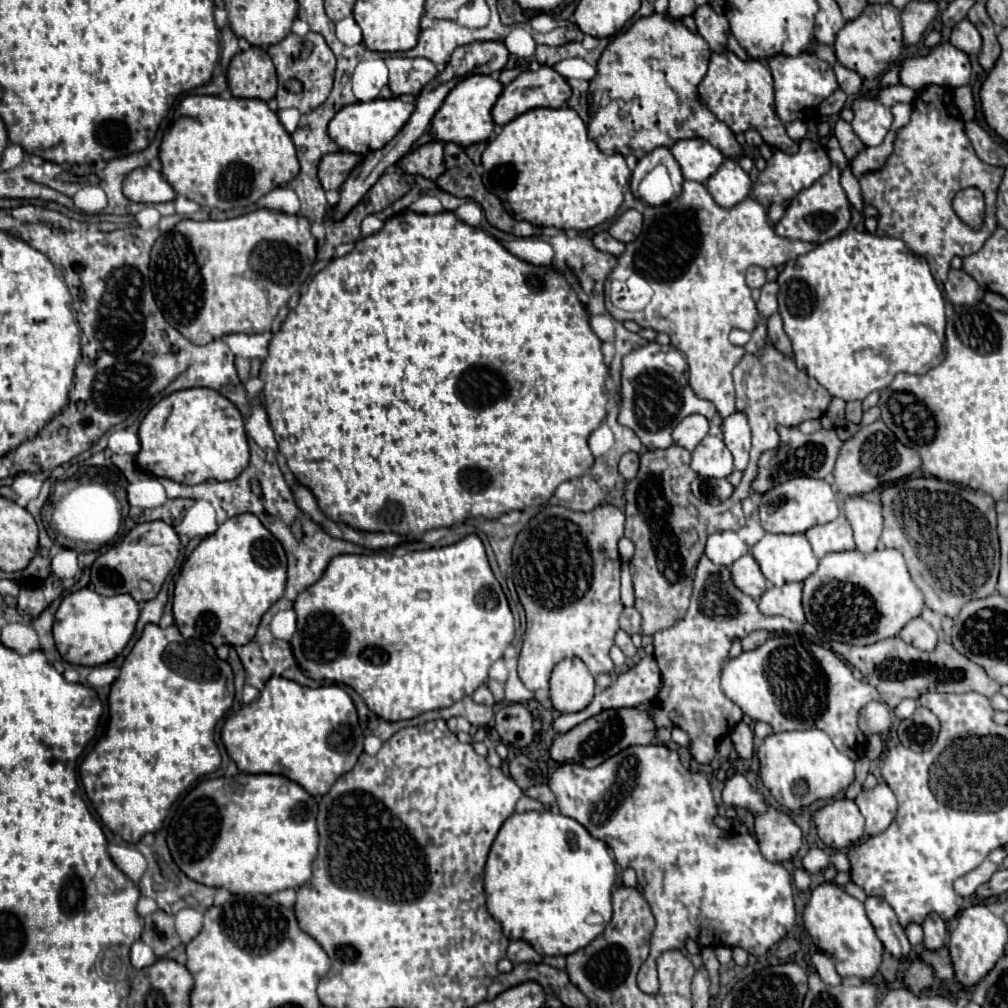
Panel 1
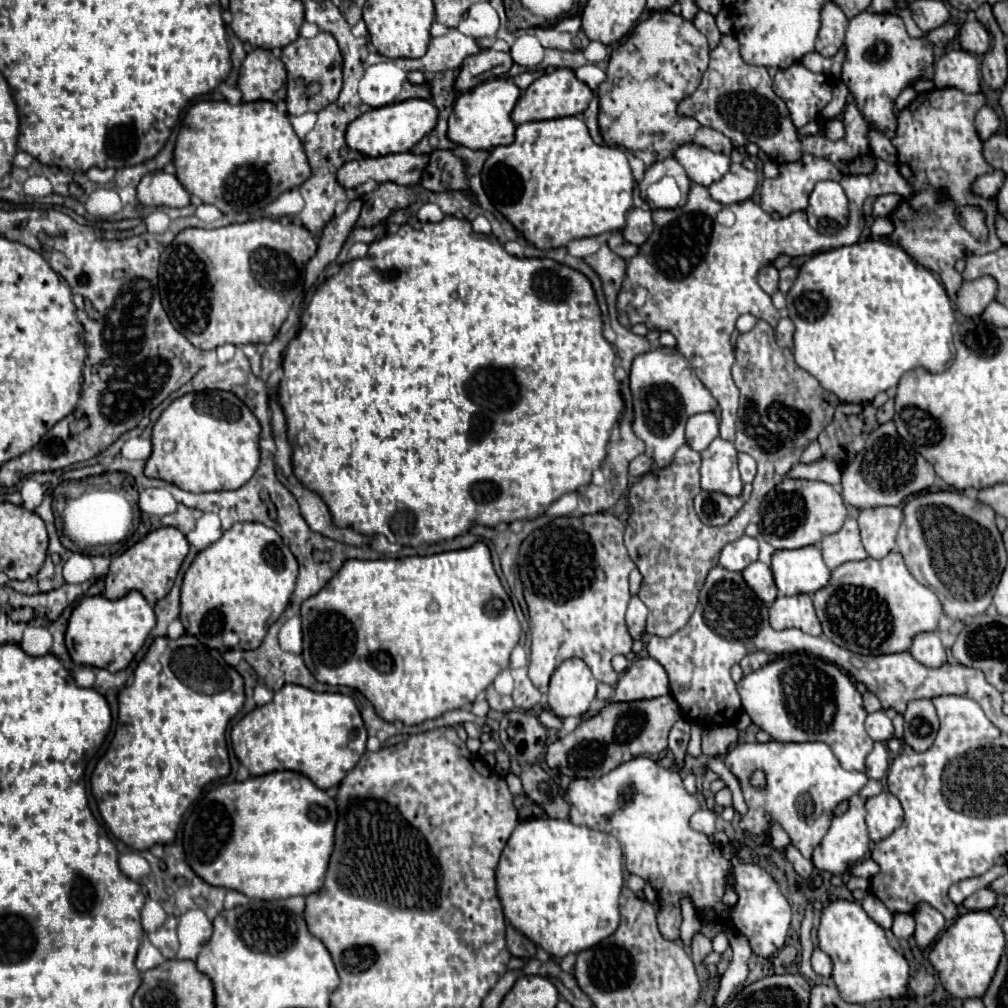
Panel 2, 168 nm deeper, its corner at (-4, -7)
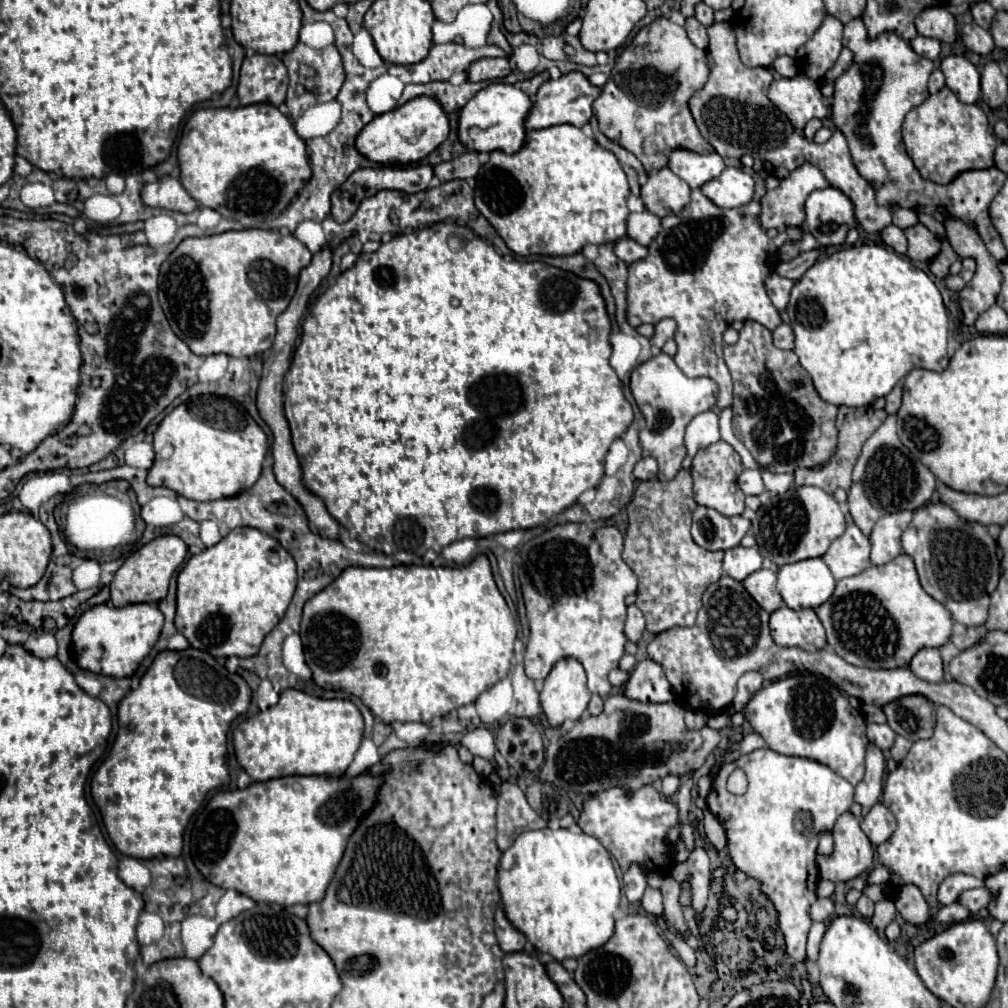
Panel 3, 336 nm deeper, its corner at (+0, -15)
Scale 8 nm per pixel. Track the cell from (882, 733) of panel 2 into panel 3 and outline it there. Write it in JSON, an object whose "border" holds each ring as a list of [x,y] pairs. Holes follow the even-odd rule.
{"border":[[[868,724],[868,740],[882,750],[890,750],[896,738],[896,732],[888,724]]]}

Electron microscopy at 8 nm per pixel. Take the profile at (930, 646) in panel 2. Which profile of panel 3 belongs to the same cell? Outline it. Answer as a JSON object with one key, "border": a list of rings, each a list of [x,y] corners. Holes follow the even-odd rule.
{"border":[[[922,648],[910,662],[910,670],[926,682],[942,682],[944,670],[942,670],[942,658],[938,648]]]}

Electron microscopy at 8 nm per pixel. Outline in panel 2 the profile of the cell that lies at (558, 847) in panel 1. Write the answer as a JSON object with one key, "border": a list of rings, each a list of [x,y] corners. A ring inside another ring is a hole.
{"border":[[[554,818],[522,820],[506,842],[496,868],[496,888],[506,920],[556,960],[592,948],[614,934],[620,922],[618,898],[622,882],[622,850],[614,836]]]}

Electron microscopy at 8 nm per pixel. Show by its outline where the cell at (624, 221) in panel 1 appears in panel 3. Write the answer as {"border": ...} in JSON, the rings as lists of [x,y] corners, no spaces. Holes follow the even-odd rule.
{"border":[[[648,210],[640,214],[630,214],[628,216],[628,236],[636,240],[638,244],[648,246],[660,230],[660,222],[662,222],[660,216],[650,214]]]}

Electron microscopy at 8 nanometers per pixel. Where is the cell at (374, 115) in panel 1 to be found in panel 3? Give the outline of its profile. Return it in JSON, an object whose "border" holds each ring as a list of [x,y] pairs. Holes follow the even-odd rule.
{"border":[[[416,96],[406,104],[398,106],[396,110],[380,114],[370,124],[366,124],[356,138],[356,148],[362,156],[366,156],[372,162],[386,166],[408,166],[420,162],[430,152],[434,152],[448,138],[448,134],[450,134],[450,120],[442,104],[432,96]],[[414,134],[420,136],[418,142],[408,144],[408,138],[412,138]]]}

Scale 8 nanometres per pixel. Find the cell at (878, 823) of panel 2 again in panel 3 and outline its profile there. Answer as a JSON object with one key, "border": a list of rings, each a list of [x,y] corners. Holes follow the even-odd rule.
{"border":[[[880,802],[872,806],[872,810],[862,818],[860,824],[862,824],[864,834],[870,838],[874,846],[886,842],[892,836],[892,832],[896,830],[894,814]]]}

